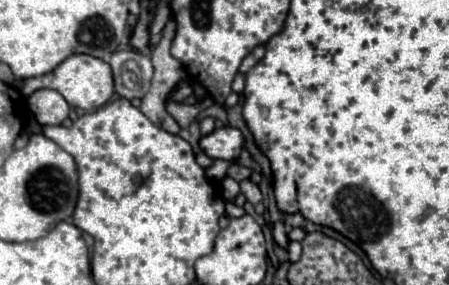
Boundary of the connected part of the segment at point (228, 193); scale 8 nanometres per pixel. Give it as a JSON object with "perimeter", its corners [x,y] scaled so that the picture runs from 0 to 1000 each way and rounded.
{"perimeter":[[[503,618],[497,628],[494,660],[497,660],[494,691],[503,705],[521,702],[535,677],[532,642],[510,618]]]}

